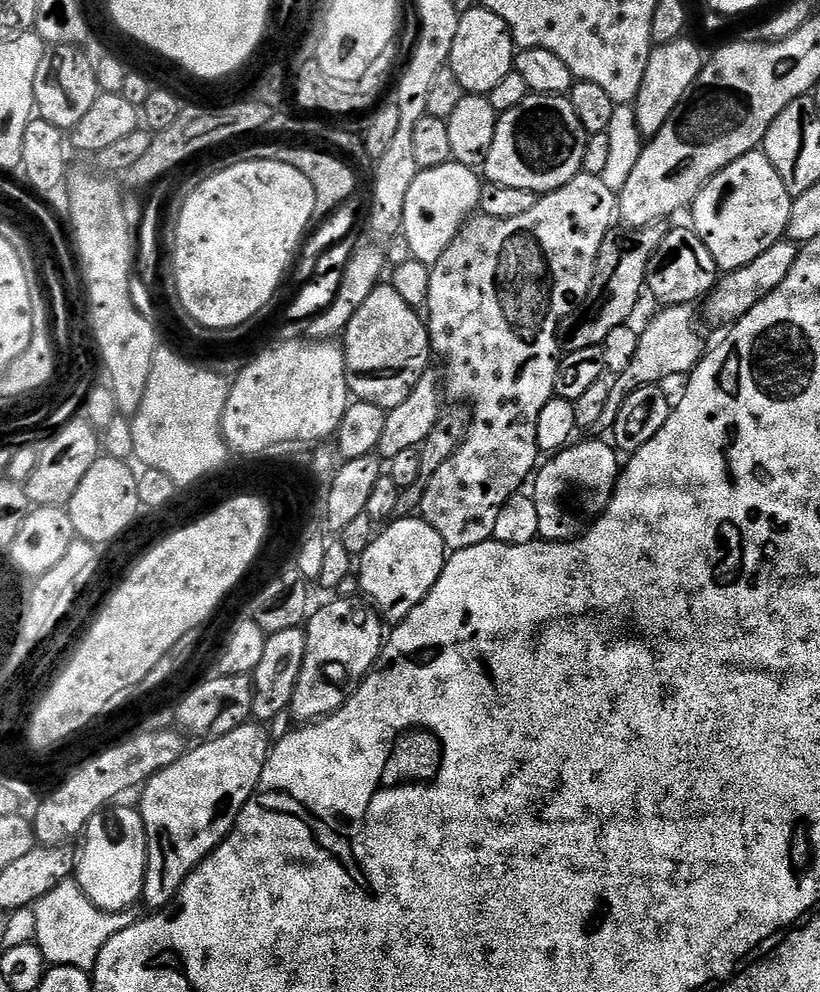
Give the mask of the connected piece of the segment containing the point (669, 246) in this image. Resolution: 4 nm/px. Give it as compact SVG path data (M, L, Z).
M673 227L662 238L658 250L648 263L647 295L657 300L657 305L696 304L703 301L715 289L718 281L718 269L710 250L706 250L706 242L698 238L691 227Z

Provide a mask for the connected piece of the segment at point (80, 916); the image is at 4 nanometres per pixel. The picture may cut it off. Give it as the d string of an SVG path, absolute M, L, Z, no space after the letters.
M75 879L62 880L54 890L37 900L32 908L36 938L34 943L40 948L49 965L74 966L90 970L96 964L96 958L102 946L116 932L126 930L133 922L131 911L104 912L84 894Z

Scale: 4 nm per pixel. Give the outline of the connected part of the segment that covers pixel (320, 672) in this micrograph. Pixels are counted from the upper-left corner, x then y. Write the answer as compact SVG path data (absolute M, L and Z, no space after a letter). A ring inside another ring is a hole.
M360 598L332 599L336 600L317 612L315 609L306 621L306 658L292 695L296 722L315 722L337 712L372 671L384 647L386 624L371 603Z

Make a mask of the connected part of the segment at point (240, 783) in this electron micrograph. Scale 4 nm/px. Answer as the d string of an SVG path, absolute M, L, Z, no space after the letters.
M249 722L230 730L230 734L209 738L195 746L193 752L192 749L185 751L178 762L155 772L139 793L138 817L145 824L148 843L142 900L152 910L168 907L185 878L227 838L237 814L252 797L258 778L262 778L270 751L270 737L263 723Z

